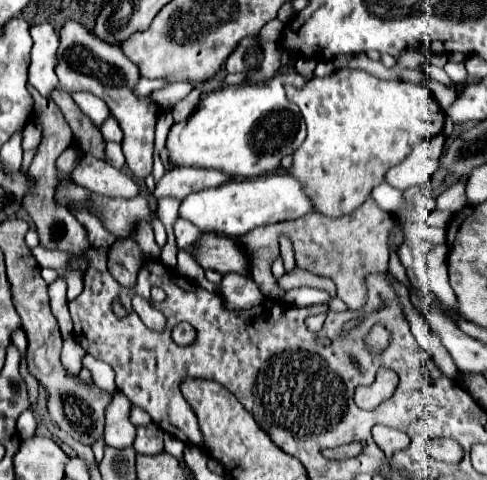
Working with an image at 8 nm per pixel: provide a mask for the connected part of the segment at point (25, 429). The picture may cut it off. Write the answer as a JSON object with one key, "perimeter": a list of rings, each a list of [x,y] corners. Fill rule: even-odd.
{"perimeter":[[[26,409],[24,413],[18,417],[18,433],[20,433],[22,439],[26,439],[24,433],[34,435],[34,429],[36,429],[36,419],[34,419],[34,415],[32,415],[32,410]],[[26,419],[30,419],[30,421],[26,421]]]}

